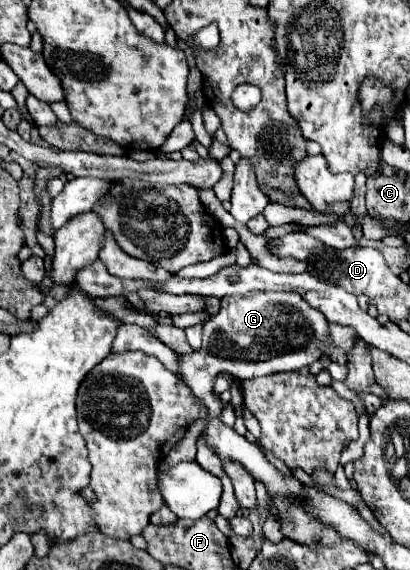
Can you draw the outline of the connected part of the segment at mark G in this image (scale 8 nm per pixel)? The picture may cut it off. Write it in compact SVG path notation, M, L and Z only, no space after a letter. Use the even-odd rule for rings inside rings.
M264 291L254 299L242 295L230 295L222 299L220 311L204 323L202 347L196 353L180 357L180 373L192 393L208 407L208 418L198 420L186 431L186 437L168 453L166 461L192 461L196 459L196 439L207 426L209 419L220 417L220 399L213 393L213 382L218 373L232 373L236 379L252 379L258 375L272 375L280 371L294 371L308 367L322 355L342 366L348 365L346 355L340 349L326 347L328 321L320 311L310 307L298 293L274 293Z

